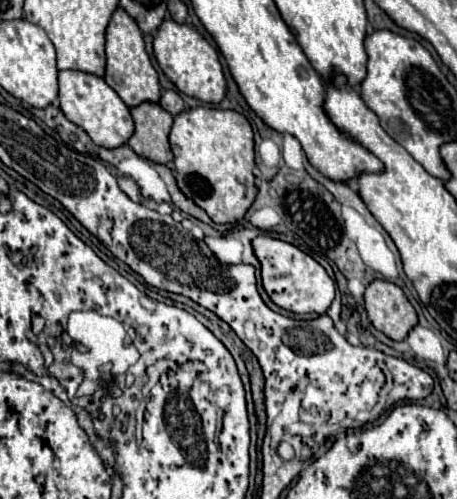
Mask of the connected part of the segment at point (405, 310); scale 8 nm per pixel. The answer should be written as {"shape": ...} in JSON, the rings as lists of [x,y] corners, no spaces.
{"shape":[[[372,280],[364,292],[364,304],[372,326],[392,340],[404,340],[418,322],[416,310],[402,288],[388,280]]]}

